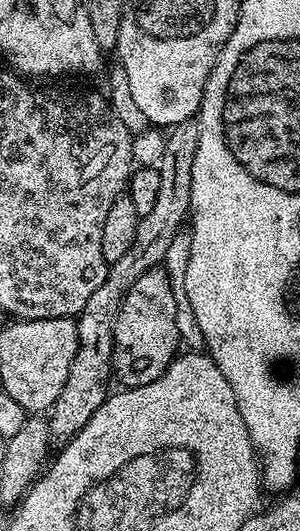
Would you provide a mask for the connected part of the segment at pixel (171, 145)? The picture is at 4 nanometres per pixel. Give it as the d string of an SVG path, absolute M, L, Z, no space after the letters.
M192 119L180 122L167 132L168 137L162 147L160 159L156 161L159 181L154 207L141 216L130 249L126 250L125 256L109 266L106 281L98 285L76 317L79 347L73 364L70 365L69 376L66 377L48 417L49 431L57 444L65 444L81 431L110 393L108 383L111 384L112 381L113 327L118 309L131 285L134 285L142 274L163 262L167 246L183 228L191 212L190 190L193 185L194 153L197 152L199 132L199 124Z

